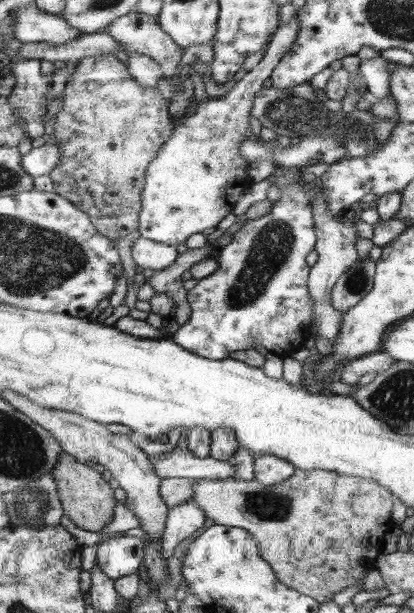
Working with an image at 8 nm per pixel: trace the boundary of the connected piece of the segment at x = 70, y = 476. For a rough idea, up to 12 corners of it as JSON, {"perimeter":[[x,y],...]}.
{"perimeter":[[61,451],[51,470],[64,515],[84,531],[113,521],[108,476]]}

